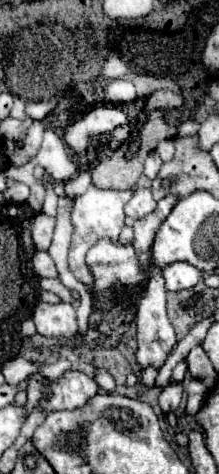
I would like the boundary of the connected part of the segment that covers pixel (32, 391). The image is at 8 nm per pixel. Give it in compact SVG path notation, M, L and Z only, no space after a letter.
M36 373L32 375L27 389L27 403L26 403L26 414L32 412L34 405L36 405L42 396L42 375Z

